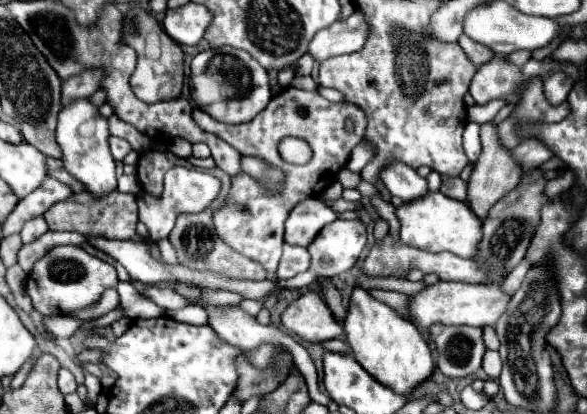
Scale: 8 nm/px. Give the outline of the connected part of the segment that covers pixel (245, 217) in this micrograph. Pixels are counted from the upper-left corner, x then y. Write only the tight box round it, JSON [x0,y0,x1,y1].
[193,87,367,273]

